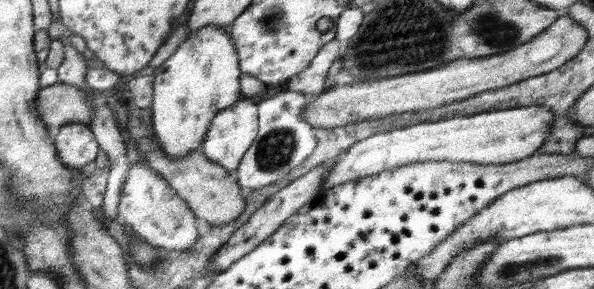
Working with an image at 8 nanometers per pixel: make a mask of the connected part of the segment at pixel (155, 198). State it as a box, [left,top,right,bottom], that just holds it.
[117,162,200,250]

